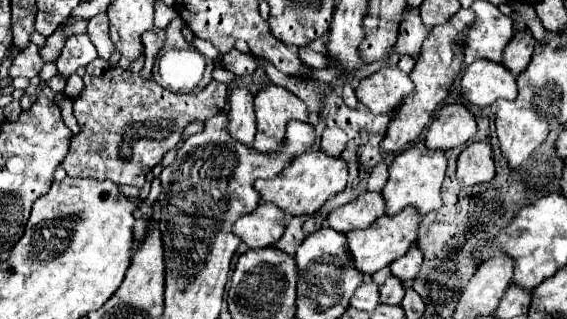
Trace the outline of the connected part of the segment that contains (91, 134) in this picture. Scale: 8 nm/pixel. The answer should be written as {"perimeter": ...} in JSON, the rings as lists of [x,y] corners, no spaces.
{"perimeter":[[[109,67],[103,75],[91,77],[85,75],[85,89],[79,97],[73,99],[75,117],[79,121],[81,133],[71,139],[69,153],[63,159],[63,169],[69,177],[91,177],[91,179],[111,179],[117,185],[135,185],[143,187],[145,173],[161,163],[163,155],[177,147],[183,129],[193,121],[207,121],[217,115],[227,103],[227,85],[209,83],[203,91],[197,93],[171,93],[157,85],[153,79],[143,81],[139,73],[121,67]]]}

